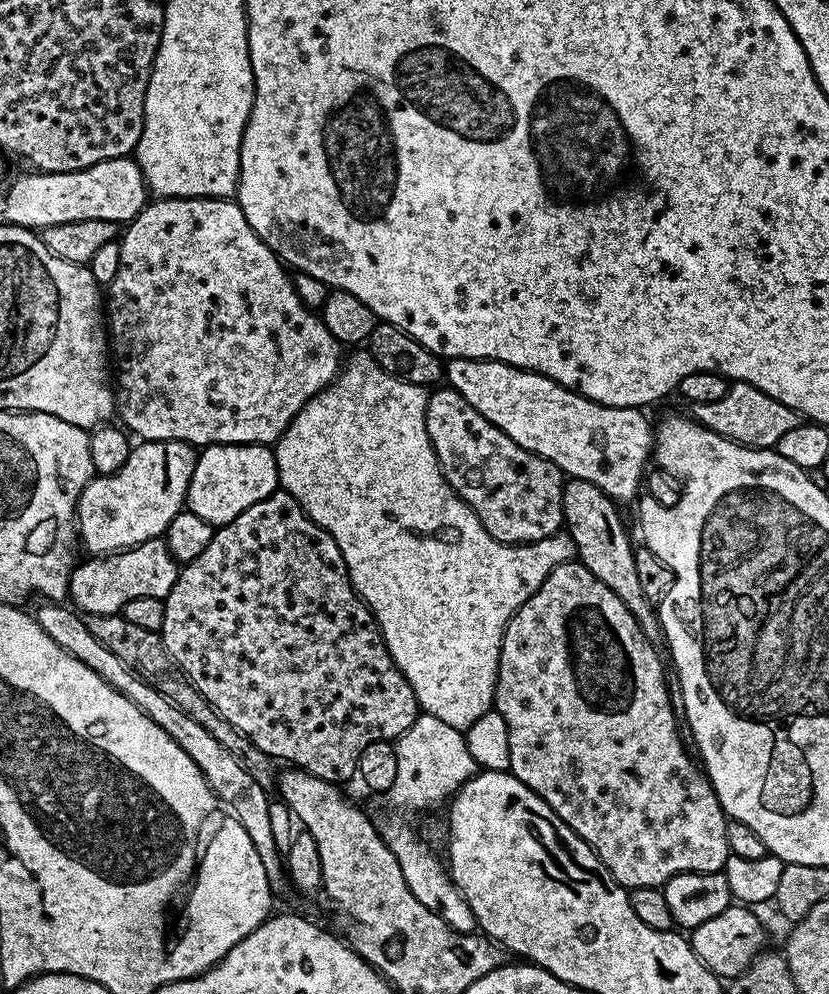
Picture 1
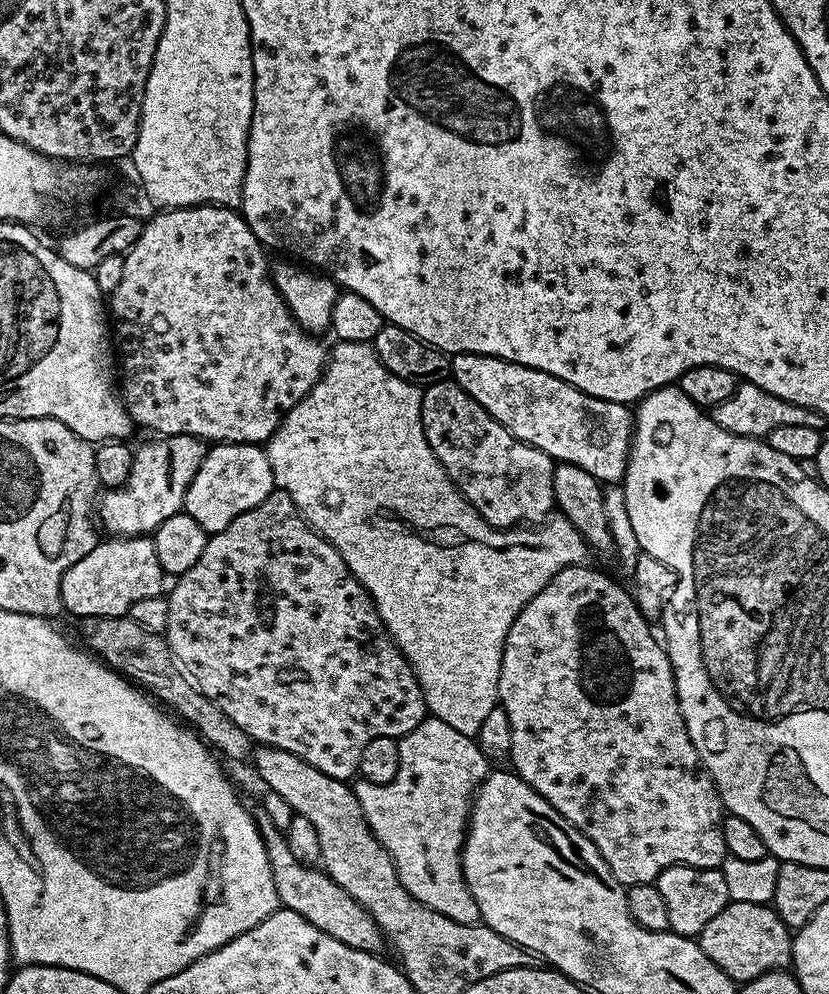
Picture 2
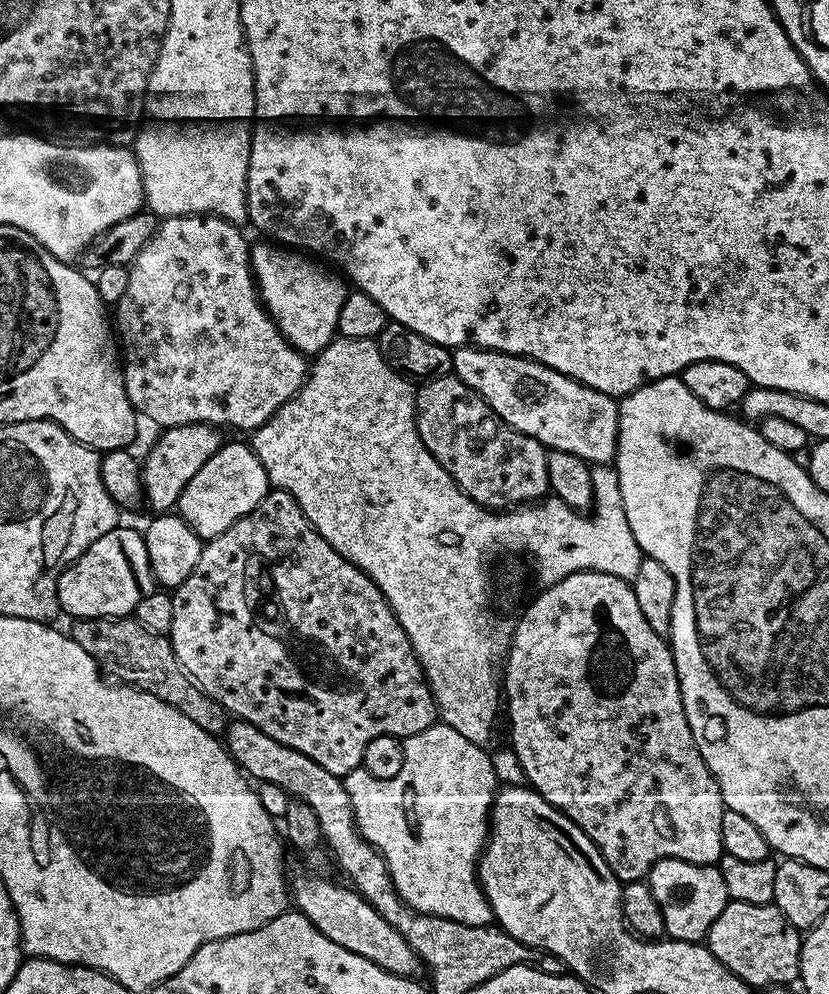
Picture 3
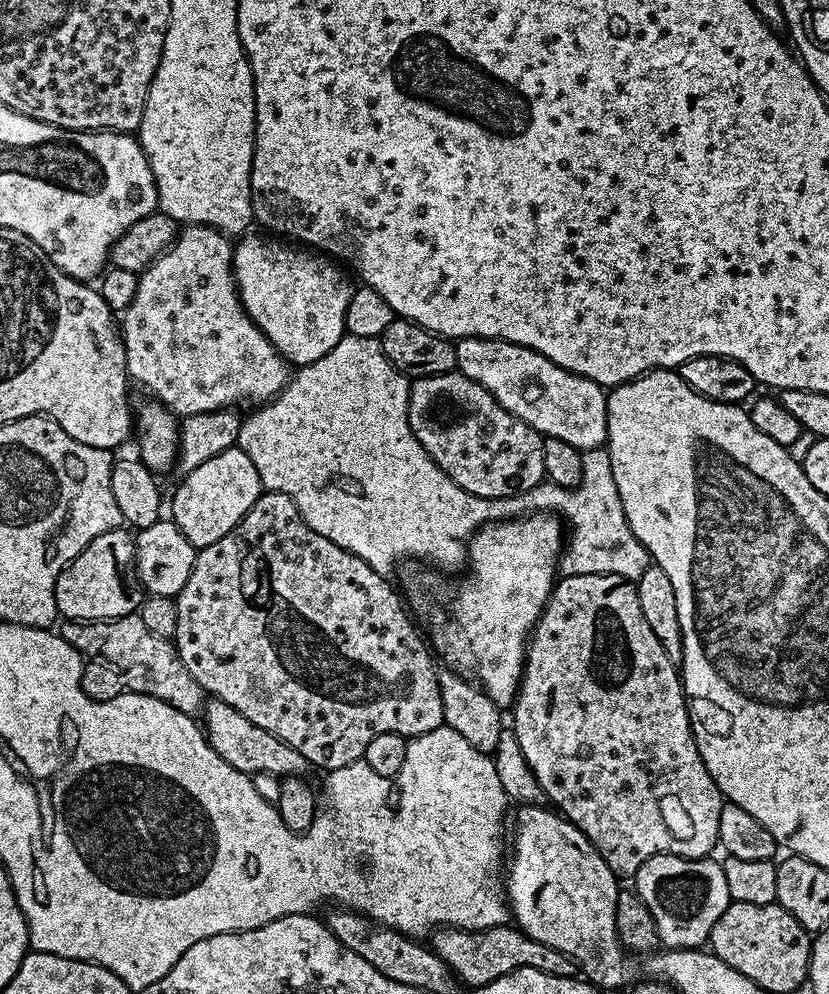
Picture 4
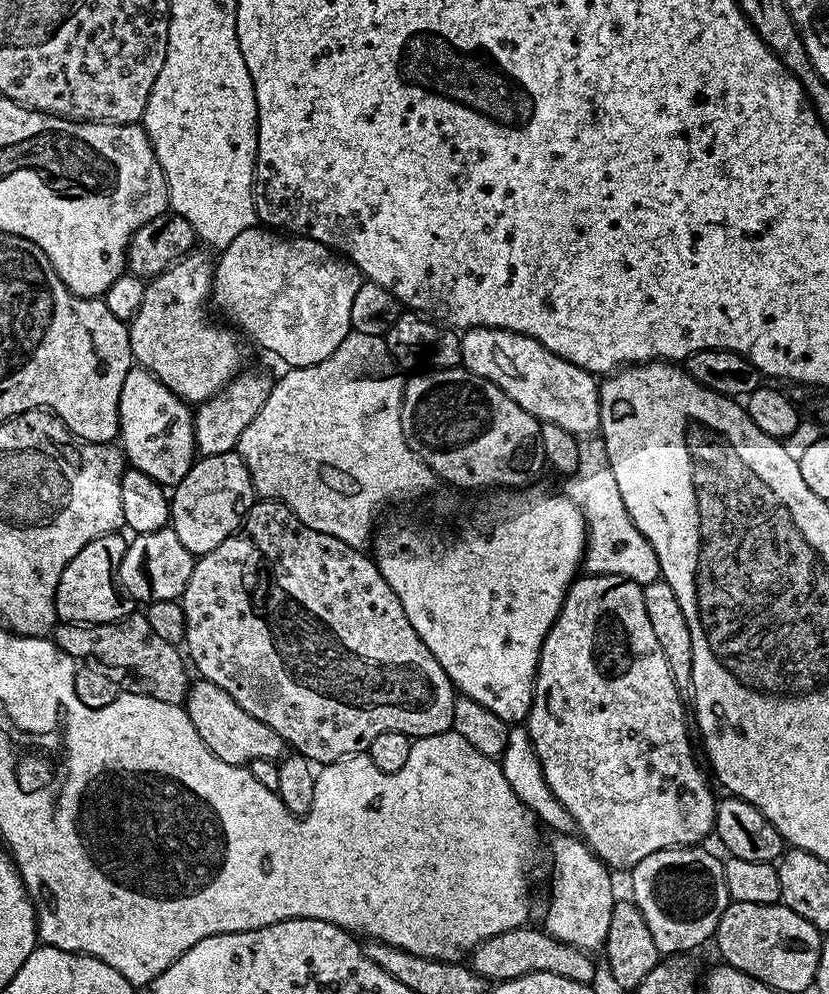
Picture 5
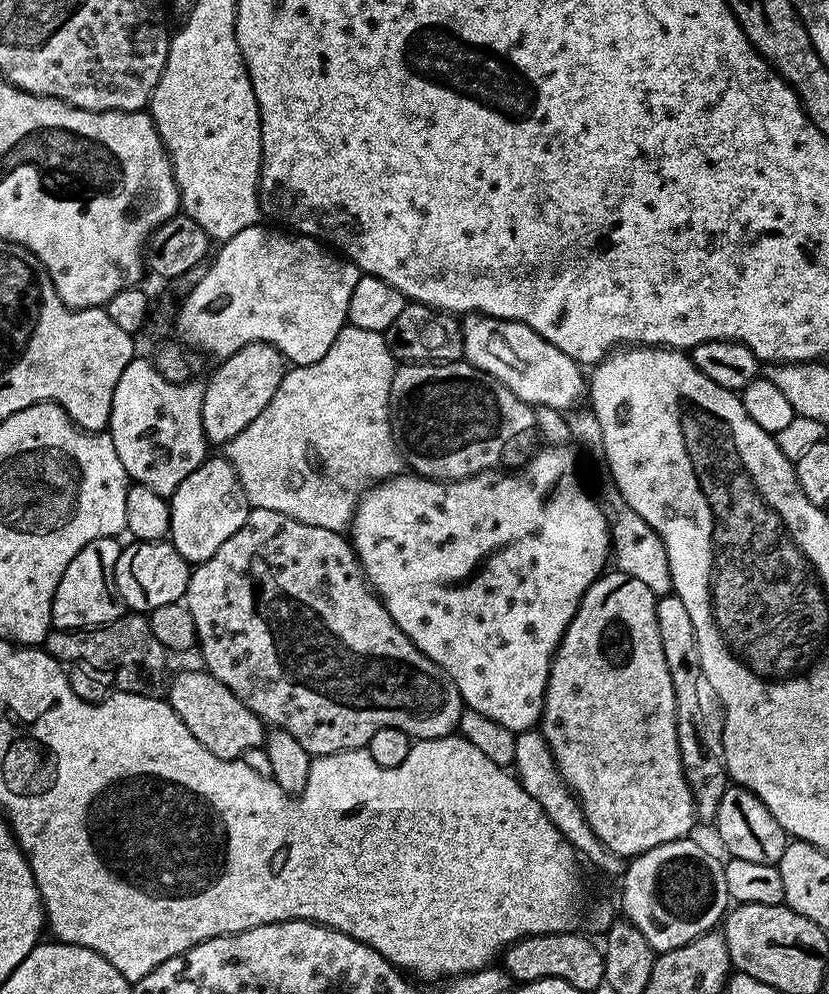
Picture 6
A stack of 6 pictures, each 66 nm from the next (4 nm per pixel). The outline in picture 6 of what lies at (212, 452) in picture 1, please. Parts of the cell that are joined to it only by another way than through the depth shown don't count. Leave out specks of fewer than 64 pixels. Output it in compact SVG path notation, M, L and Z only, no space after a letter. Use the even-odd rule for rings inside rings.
M223 455L206 459L170 497L170 543L189 565L206 562L246 522L250 505L234 466Z

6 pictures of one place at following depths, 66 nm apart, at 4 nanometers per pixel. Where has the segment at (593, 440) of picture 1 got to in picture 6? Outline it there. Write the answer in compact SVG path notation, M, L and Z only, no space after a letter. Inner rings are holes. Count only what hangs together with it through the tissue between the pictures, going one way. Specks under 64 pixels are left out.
M469 312L463 317L464 360L478 370L498 378L518 398L533 406L550 406L561 410L573 409L581 403L580 395L586 392L586 376L577 364L558 346L546 342L542 334L530 330L517 320L503 320Z

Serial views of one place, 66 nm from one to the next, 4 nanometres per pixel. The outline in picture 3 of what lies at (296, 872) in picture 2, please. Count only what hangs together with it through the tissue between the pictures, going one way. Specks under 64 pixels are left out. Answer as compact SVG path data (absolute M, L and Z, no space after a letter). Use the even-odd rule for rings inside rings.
M324 876L291 877L291 903L295 911L301 912L318 931L326 934L330 942L338 942L338 946L350 950L350 954L358 954L359 957L366 958L366 962L382 966L382 970L390 974L415 977L422 965L406 938L402 938L402 934L398 934L398 930L394 930L394 926L390 926L390 922L386 922L386 918L382 918L378 910L370 906L370 902L363 900L355 888L340 884L335 884Z

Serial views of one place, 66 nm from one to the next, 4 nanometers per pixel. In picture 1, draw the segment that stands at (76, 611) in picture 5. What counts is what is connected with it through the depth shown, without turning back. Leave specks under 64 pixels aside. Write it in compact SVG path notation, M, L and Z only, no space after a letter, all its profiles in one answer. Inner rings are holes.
M163 539L147 540L111 554L93 555L85 564L77 563L68 577L68 594L81 613L120 614L126 602L134 602L134 598L163 600L174 586L177 571L178 562Z

